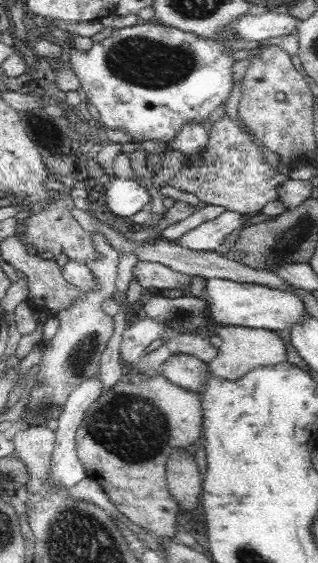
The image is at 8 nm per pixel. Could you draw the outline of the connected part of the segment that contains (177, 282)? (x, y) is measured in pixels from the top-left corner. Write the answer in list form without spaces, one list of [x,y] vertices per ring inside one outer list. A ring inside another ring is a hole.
[[[138,261],[138,264],[130,272],[132,282],[136,280],[138,286],[142,288],[183,288],[190,287],[192,278],[180,275],[160,264],[154,262]]]

